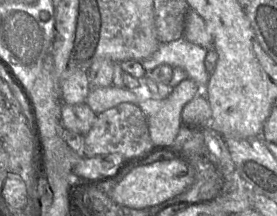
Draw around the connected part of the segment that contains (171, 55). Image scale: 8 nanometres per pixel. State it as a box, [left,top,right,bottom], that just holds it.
[141,36,210,94]

